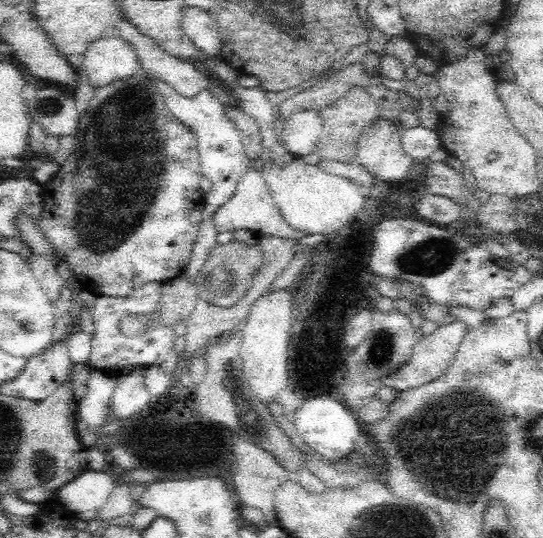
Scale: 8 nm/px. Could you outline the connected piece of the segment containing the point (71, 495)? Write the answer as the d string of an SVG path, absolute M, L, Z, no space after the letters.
M87 470L57 491L57 496L65 509L88 522L97 516L115 486L114 476Z

